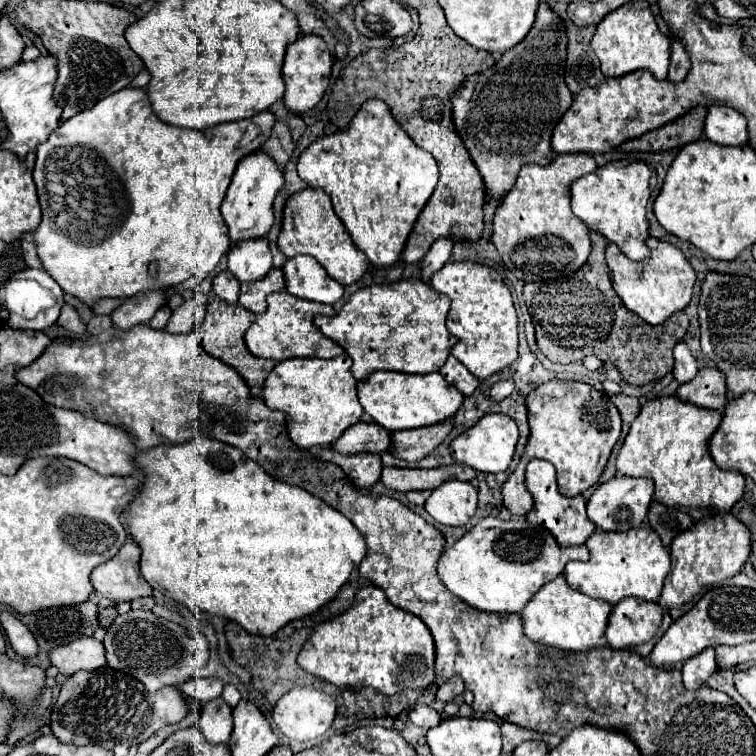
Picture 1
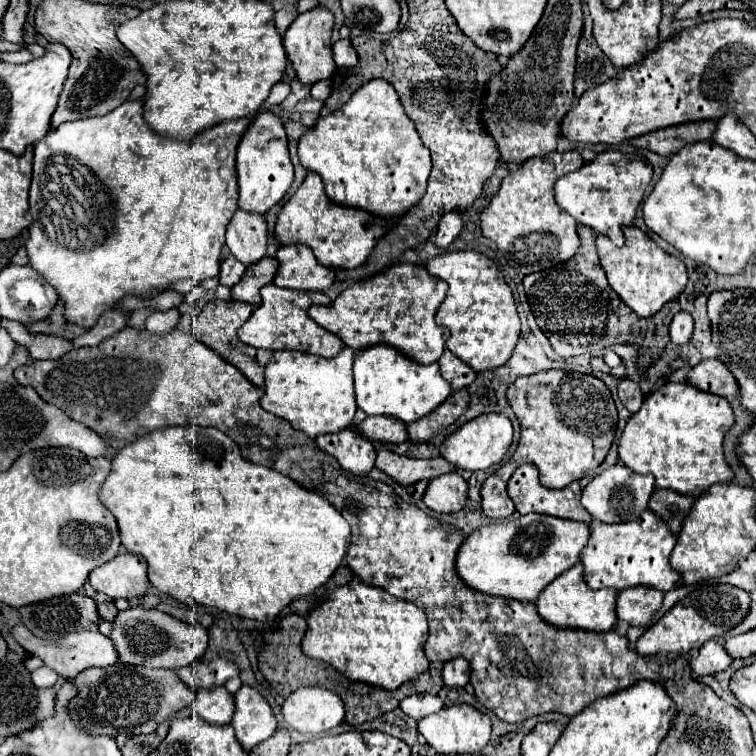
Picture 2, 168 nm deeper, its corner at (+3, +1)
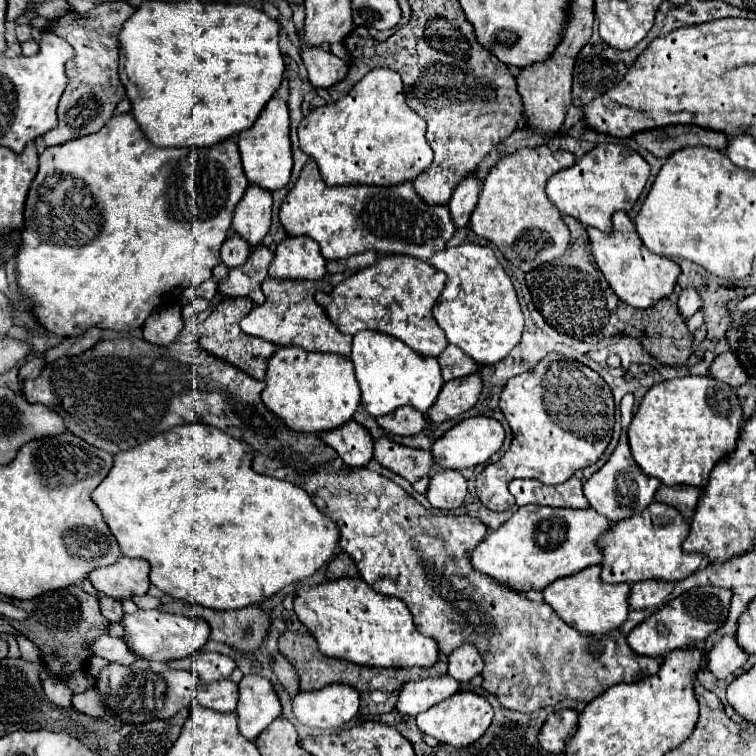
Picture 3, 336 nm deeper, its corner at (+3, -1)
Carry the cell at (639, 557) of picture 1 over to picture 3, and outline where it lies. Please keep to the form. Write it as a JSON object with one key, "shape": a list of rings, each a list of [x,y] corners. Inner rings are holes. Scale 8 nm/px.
{"shape":[[[650,503],[642,513],[622,519],[600,539],[604,551],[602,559],[602,581],[608,583],[636,583],[642,579],[664,579],[680,581],[692,575],[700,561],[702,553],[684,553],[682,543],[690,533],[690,525],[684,515],[666,503]]]}

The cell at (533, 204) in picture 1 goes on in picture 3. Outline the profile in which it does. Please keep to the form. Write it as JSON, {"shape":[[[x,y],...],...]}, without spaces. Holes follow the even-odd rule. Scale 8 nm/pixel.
{"shape":[[[548,145],[522,147],[516,153],[504,155],[484,179],[478,205],[470,215],[470,229],[478,237],[492,241],[502,255],[524,273],[562,257],[570,243],[570,231],[566,229],[560,211],[546,197],[544,187],[550,175],[570,167],[572,163],[572,153],[560,149],[554,151]]]}

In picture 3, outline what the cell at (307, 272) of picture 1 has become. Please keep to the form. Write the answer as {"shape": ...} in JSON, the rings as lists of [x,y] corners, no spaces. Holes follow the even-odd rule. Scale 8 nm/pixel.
{"shape":[[[288,235],[278,243],[268,275],[276,279],[316,281],[326,275],[326,259],[320,255],[320,247],[314,239]]]}

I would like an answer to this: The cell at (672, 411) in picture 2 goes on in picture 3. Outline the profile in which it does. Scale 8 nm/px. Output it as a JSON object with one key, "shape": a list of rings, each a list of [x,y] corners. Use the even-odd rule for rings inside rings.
{"shape":[[[686,375],[680,379],[662,381],[646,391],[638,411],[634,413],[634,419],[628,427],[630,449],[642,471],[650,477],[660,479],[664,485],[686,483],[704,487],[708,483],[714,465],[722,459],[722,455],[728,455],[734,449],[740,431],[740,421],[742,421],[742,407],[734,387],[710,375]]]}

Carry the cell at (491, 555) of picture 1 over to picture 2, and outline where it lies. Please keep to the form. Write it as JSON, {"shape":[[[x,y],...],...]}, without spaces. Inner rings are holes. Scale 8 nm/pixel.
{"shape":[[[528,513],[506,523],[490,523],[470,533],[456,553],[456,575],[474,591],[508,597],[516,601],[536,601],[540,591],[560,573],[578,563],[578,555],[588,543],[588,525]]]}

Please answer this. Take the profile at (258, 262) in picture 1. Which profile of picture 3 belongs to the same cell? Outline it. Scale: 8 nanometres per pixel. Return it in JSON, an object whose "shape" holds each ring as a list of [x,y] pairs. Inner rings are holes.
{"shape":[[[248,185],[244,197],[236,205],[232,231],[246,237],[246,241],[256,247],[270,229],[270,211],[272,193],[258,185]]]}

